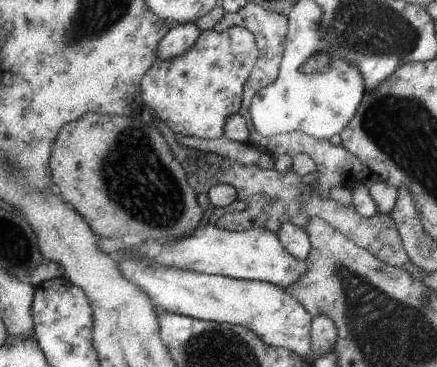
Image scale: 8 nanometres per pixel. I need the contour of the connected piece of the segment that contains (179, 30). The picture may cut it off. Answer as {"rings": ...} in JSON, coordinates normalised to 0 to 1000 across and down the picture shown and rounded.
{"rings":[[[444,60],[394,71],[380,98],[364,112],[359,163],[398,163],[403,153],[428,142],[455,106],[458,82]]]}

